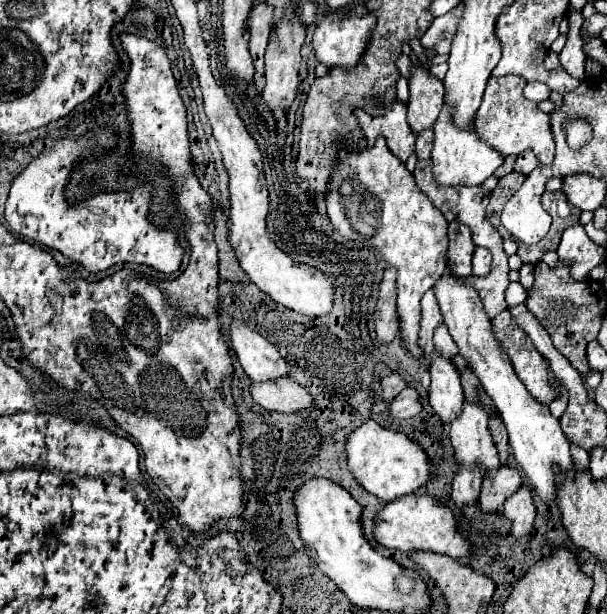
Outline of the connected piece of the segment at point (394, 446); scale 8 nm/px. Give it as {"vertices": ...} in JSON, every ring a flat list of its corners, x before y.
{"vertices":[[373,419,363,423,359,429,355,429,347,439,347,461,351,473,357,477,357,481,373,495,377,495,383,501,399,499,411,493,417,493,429,477,431,477,431,461,427,453,411,441,405,433,397,433,391,429,381,427]]}

